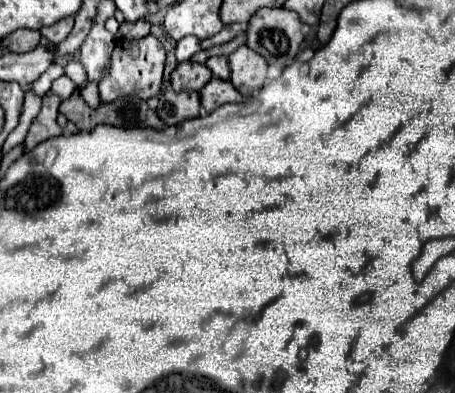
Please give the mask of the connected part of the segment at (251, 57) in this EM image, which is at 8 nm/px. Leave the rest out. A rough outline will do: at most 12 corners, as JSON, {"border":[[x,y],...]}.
{"border":[[247,45],[229,55],[245,99],[265,85],[267,63]]}

